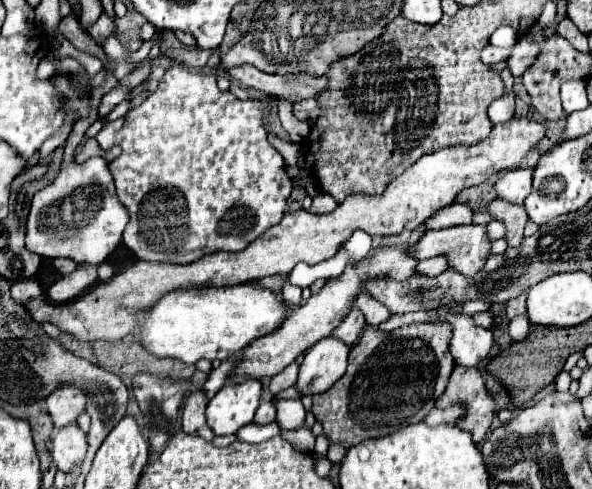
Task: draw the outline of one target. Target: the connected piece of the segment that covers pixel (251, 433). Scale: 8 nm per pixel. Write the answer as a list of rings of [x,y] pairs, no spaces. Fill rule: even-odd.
[[[273,422],[273,424],[267,424],[267,426],[245,426],[243,430],[237,432],[237,438],[243,440],[243,442],[249,442],[249,444],[259,444],[259,442],[265,442],[273,436],[279,434],[279,426]]]

